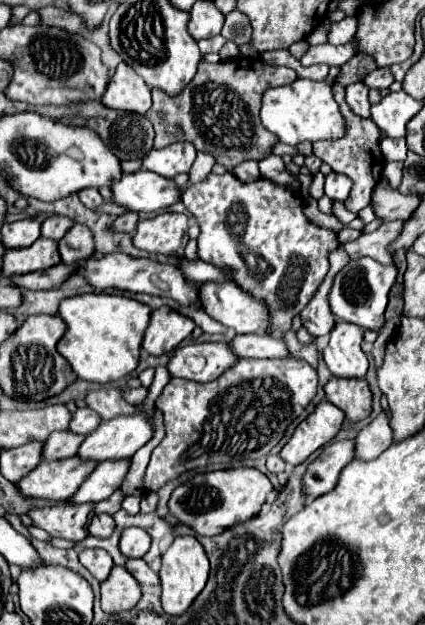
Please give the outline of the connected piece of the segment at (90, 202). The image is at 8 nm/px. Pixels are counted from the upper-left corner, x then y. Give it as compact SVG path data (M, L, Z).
M85 188L85 190L81 190L77 196L79 196L79 200L81 200L87 208L91 208L91 210L103 204L103 198L101 198L101 194L99 194L97 188Z

